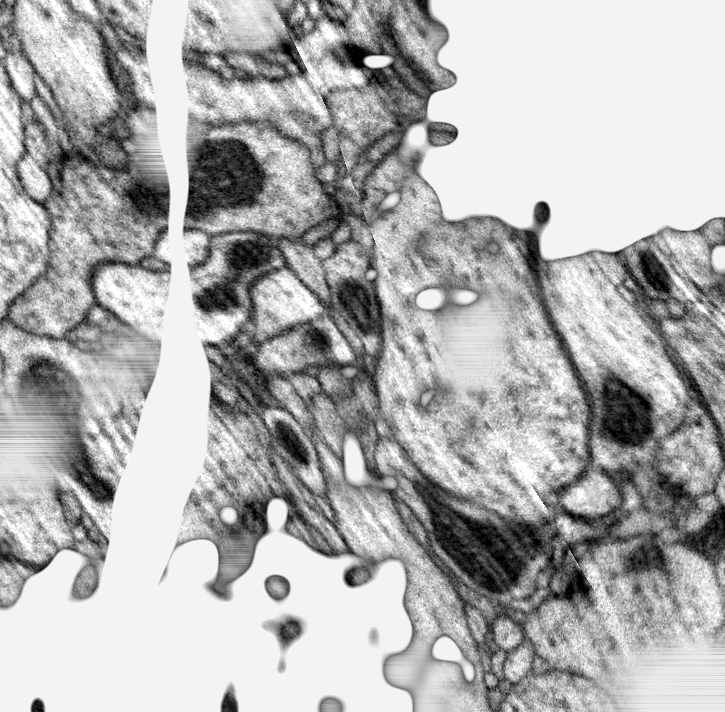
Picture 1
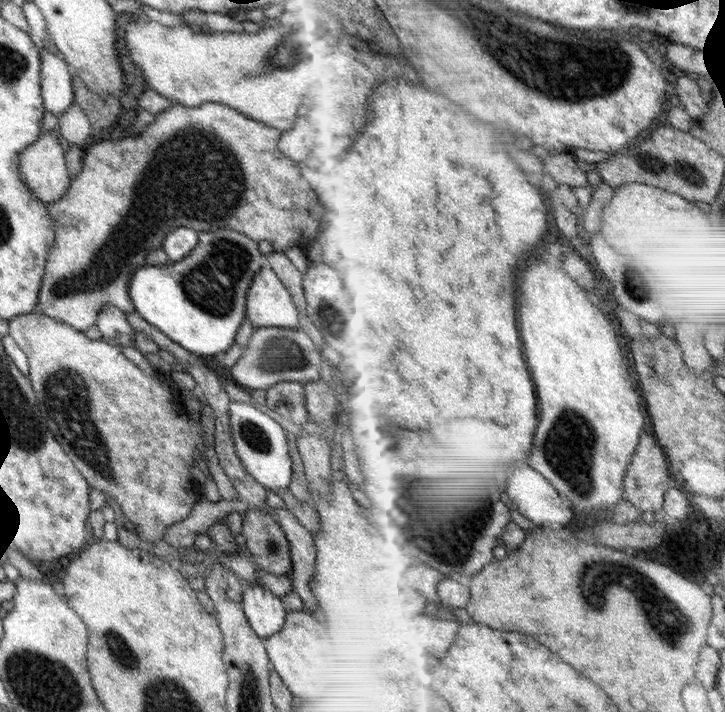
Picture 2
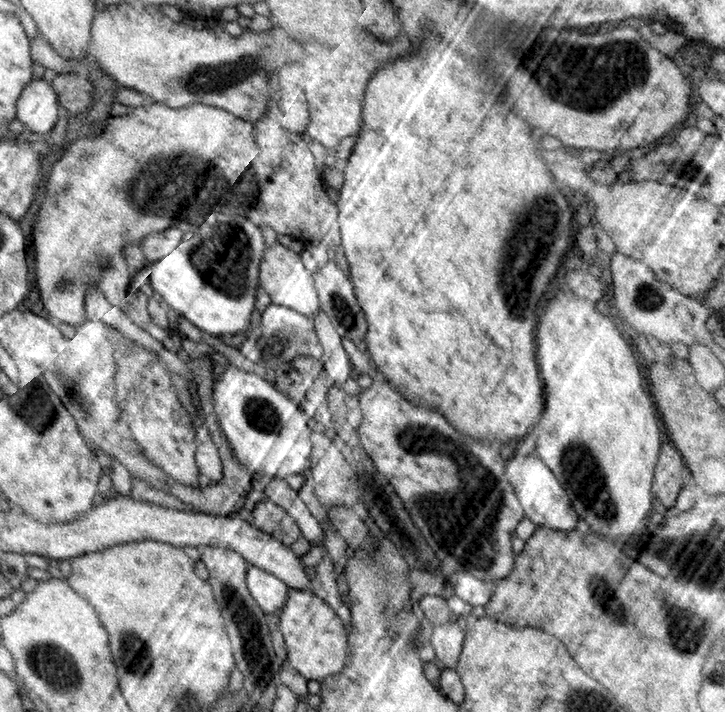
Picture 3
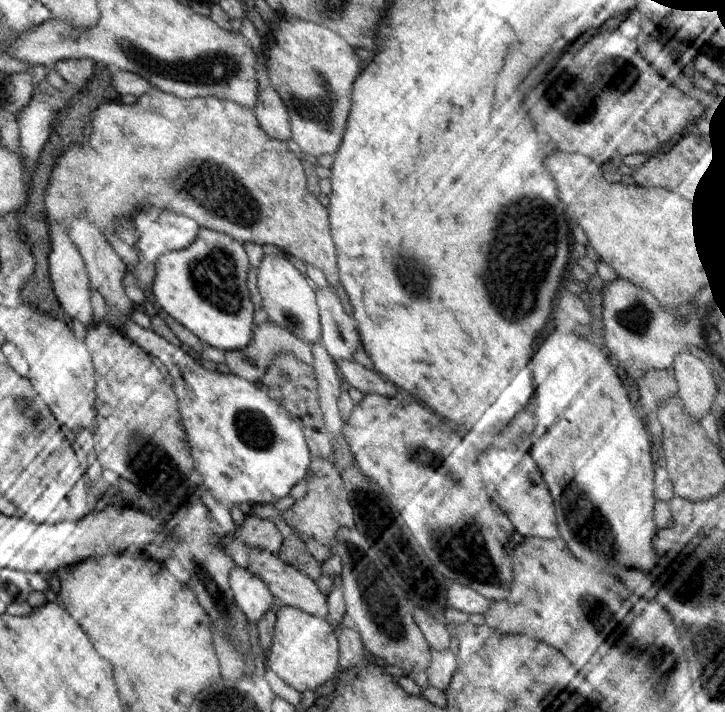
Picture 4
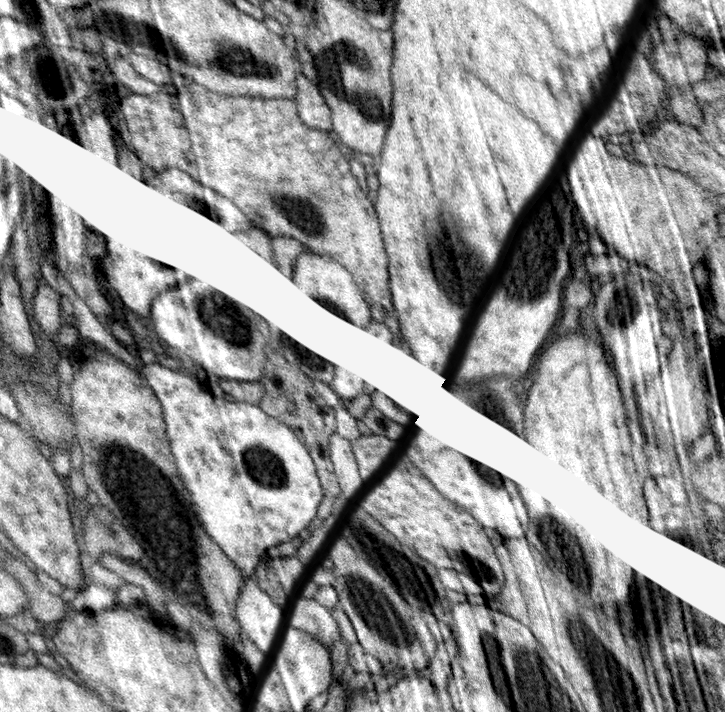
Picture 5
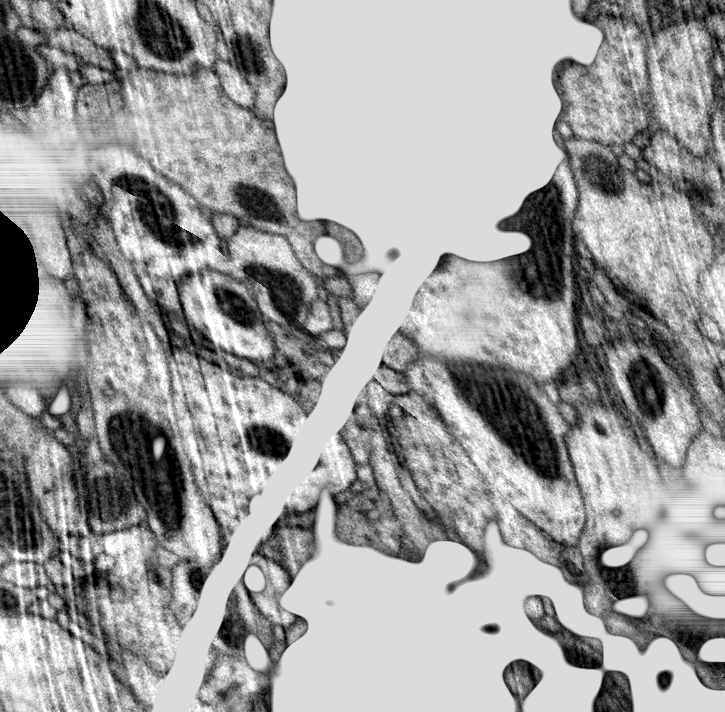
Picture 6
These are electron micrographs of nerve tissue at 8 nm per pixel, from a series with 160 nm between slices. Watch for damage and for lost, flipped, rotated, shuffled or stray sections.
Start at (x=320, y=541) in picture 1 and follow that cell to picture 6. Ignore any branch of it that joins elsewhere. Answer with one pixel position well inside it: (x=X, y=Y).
(x=296, y=548)

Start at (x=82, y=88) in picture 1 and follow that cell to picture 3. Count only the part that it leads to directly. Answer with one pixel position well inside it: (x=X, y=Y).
(x=64, y=14)

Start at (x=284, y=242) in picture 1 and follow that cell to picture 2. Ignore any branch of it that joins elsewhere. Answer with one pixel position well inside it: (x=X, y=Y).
(x=291, y=280)

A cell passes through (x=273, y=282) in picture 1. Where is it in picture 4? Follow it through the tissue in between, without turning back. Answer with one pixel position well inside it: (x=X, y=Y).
(x=285, y=298)

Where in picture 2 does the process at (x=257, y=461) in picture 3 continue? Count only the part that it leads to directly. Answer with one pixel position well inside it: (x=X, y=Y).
(x=259, y=442)

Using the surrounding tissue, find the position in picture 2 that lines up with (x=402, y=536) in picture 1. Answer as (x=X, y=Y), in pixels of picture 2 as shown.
(x=356, y=509)

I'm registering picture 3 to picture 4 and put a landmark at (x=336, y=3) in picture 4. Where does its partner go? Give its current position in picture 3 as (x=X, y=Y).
(x=326, y=14)

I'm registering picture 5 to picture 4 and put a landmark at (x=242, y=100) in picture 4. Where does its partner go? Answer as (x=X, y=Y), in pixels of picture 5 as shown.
(x=290, y=98)

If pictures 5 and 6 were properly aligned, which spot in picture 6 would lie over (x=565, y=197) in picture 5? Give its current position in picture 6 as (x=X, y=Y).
(x=562, y=216)

